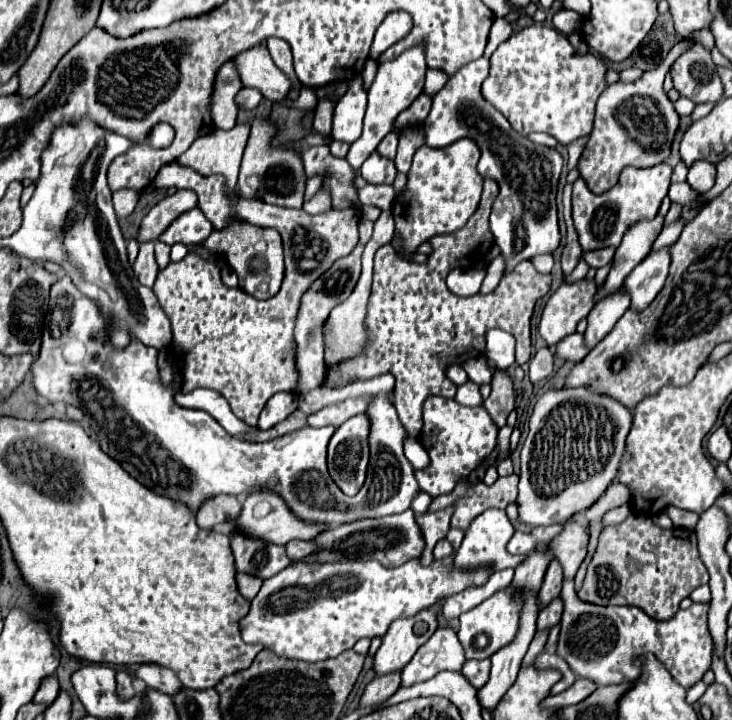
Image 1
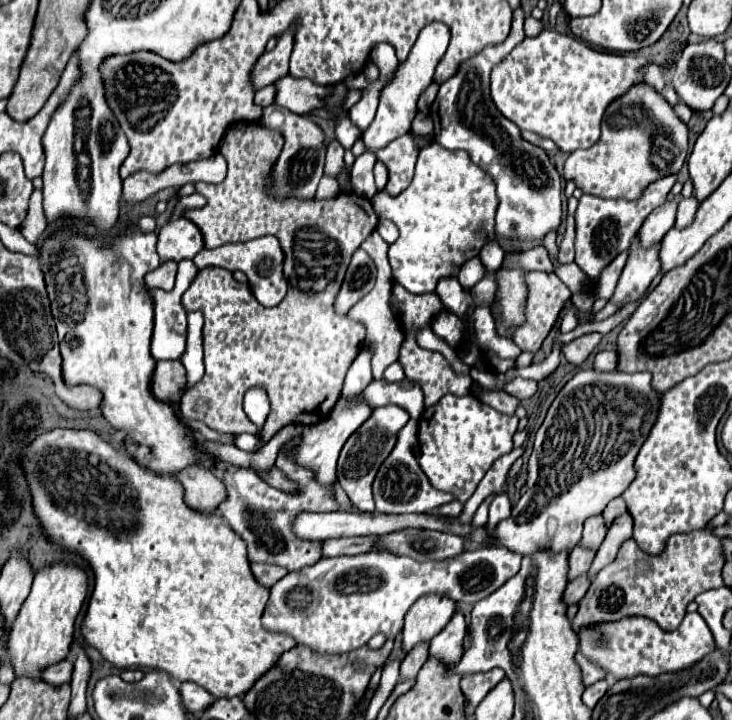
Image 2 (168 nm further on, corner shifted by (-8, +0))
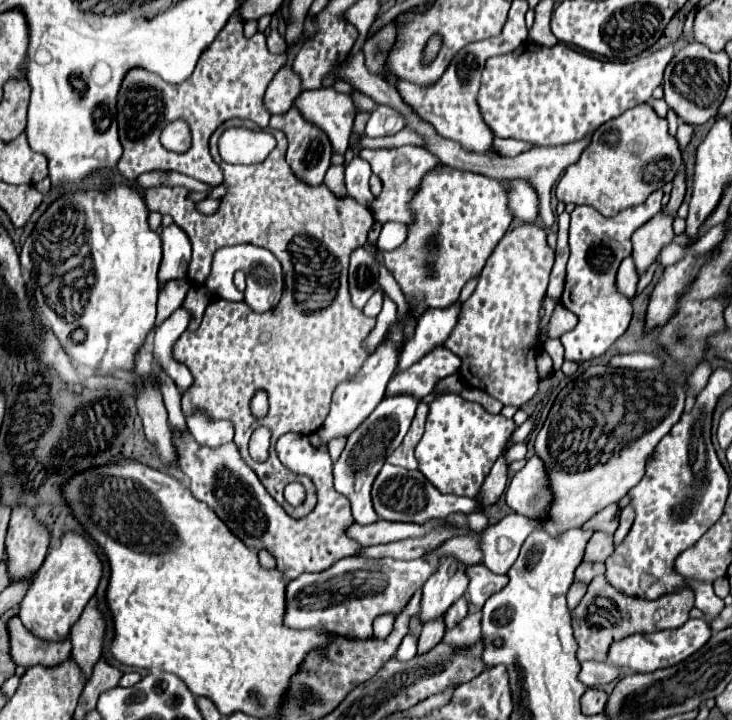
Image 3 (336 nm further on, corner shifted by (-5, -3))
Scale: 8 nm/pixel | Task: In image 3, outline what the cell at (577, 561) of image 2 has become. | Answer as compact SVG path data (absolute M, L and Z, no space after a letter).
M595 532L585 546L583 562L605 562L613 552L613 536Z

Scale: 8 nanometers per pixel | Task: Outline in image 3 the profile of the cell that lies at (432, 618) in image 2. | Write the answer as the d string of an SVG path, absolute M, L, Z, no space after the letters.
M441 558L439 570L423 584L423 598L419 608L419 620L425 624L427 620L435 620L435 616L443 616L455 600L459 600L467 590L465 564L455 558Z

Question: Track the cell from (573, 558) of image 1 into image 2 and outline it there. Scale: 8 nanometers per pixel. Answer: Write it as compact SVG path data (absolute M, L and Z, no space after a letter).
M596 515L596 517L590 517L586 519L584 523L584 535L582 535L582 545L584 547L590 547L590 549L598 549L600 543L604 541L608 533L608 527L604 523L604 517L602 515Z

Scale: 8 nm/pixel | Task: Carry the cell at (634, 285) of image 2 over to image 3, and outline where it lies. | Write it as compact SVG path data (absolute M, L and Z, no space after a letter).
M657 214L649 222L645 222L639 230L635 230L635 234L631 236L633 242L631 258L635 262L639 276L647 272L653 262L657 262L659 252L675 238L671 224L673 224L673 216Z

